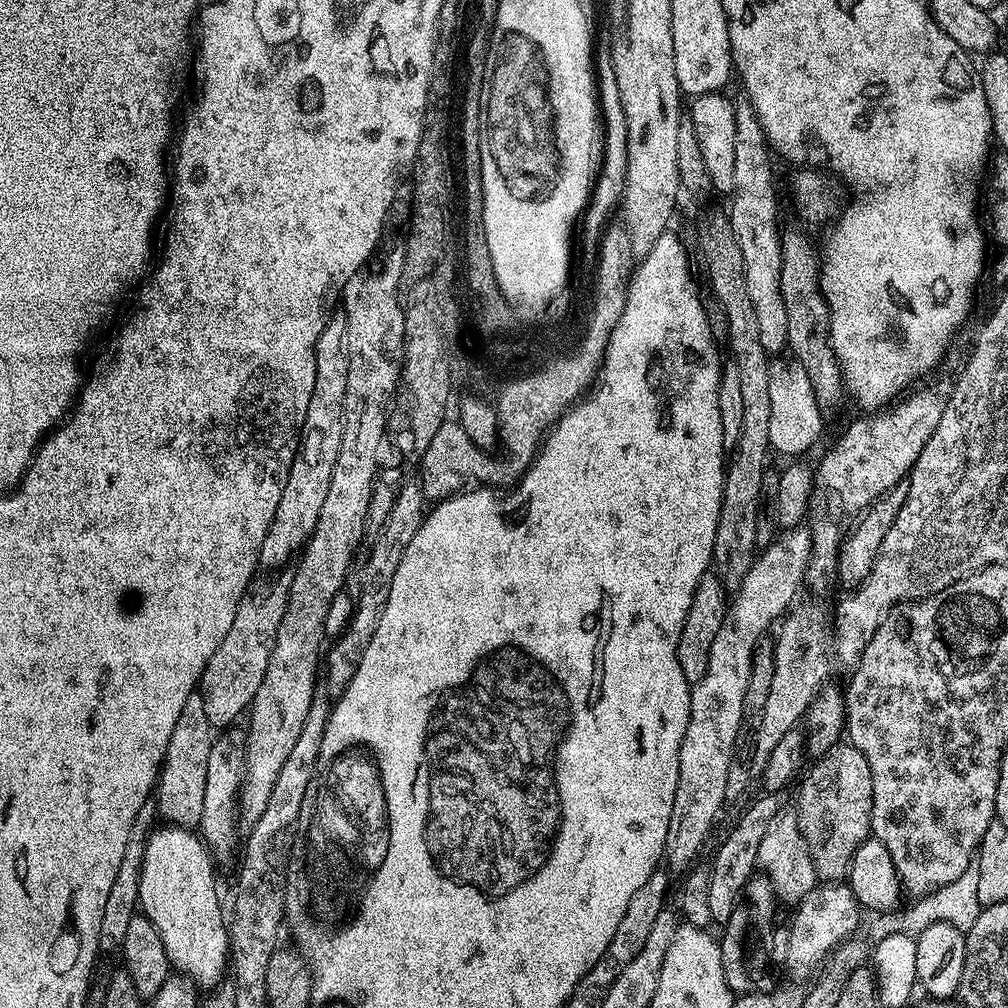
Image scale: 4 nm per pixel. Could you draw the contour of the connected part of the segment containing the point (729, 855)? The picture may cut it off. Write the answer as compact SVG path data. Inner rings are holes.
M760 794L760 797L741 814L736 825L724 836L724 841L716 848L712 856L712 864L708 868L710 878L710 918L712 924L727 924L730 914L734 914L736 905L741 903L744 888L757 871L758 846L762 846L762 838L766 835L774 814L782 810L781 797L776 794Z

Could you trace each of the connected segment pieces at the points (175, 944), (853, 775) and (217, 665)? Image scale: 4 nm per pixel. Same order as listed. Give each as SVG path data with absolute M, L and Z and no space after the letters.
M162 826L157 832L152 832L148 836L148 841L145 839L142 844L144 852L144 861L142 862L142 870L140 871L140 903L139 907L142 909L143 915L152 919L154 926L158 930L158 934L162 934L162 946L166 946L166 954L168 955L169 965L179 975L187 976L189 981L197 989L207 990L216 987L221 980L225 979L226 973L230 968L230 928L226 923L226 916L220 913L220 896L216 893L216 872L212 869L214 857L208 850L208 845L204 843L203 839L191 827L175 827Z
M847 742L835 744L815 763L808 773L803 773L804 781L803 776L799 781L800 797L796 800L794 811L817 877L828 882L840 882L848 875L852 855L873 831L874 782L866 758L862 758L859 750Z
M287 579L268 580L265 584L253 583L244 593L234 614L234 623L226 633L226 638L222 638L222 646L218 646L210 662L206 662L198 691L206 716L213 726L232 724L251 709L254 694L258 694L258 686L262 686L262 678L266 678L266 666L270 666L270 654L274 650L278 626L286 614L289 585Z

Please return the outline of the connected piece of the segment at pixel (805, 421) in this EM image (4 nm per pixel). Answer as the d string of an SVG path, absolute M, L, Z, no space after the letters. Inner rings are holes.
M773 361L770 366L770 436L769 442L773 451L778 450L782 454L788 454L790 458L805 455L808 448L812 447L822 432L822 419L824 413L817 404L817 396L814 394L810 378L806 370L795 361Z

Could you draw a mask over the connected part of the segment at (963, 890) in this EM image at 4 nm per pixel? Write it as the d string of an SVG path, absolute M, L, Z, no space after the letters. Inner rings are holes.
M973 866L959 875L954 883L948 883L935 892L929 893L926 897L919 897L908 908L901 907L891 912L871 911L865 917L864 931L866 930L865 935L874 942L894 933L906 934L908 937L916 939L928 926L946 922L966 934L969 928L974 926L975 919L978 918L983 907L978 902L978 870Z

